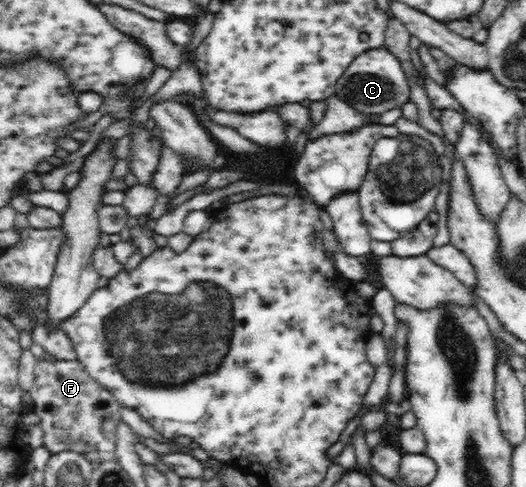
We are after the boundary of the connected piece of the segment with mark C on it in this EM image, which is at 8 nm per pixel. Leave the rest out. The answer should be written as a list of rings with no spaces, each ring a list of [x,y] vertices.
[[[386,47],[359,54],[335,84],[335,96],[365,115],[381,115],[399,108],[410,100],[410,84],[399,59]]]

